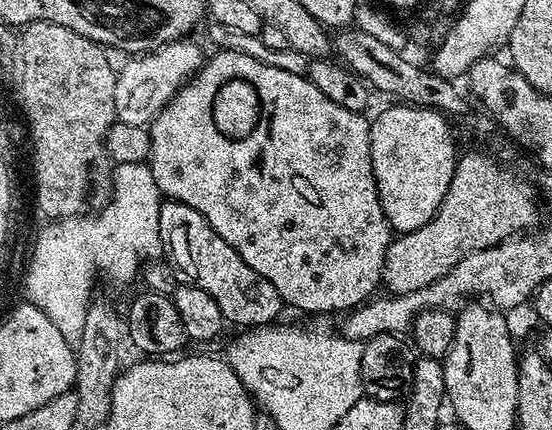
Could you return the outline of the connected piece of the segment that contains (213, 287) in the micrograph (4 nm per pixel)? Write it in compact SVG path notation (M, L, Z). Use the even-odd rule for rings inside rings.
M166 200L159 211L159 235L161 248L167 254L168 264L186 282L198 285L215 303L219 303L219 311L223 311L226 322L230 326L256 327L259 325L272 325L283 310L283 302L279 291L259 275L259 271L251 271L247 263L235 251L235 247L219 236L195 211L195 207L187 207L178 201Z

